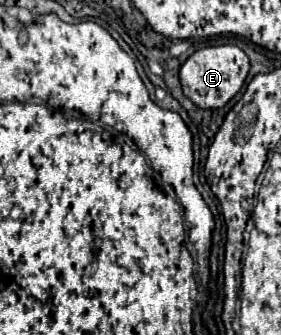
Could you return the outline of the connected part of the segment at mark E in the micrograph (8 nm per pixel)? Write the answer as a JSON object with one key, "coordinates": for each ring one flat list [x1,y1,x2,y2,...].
{"coordinates":[[216,45,204,47,192,53,180,67,180,83,184,95,202,109,220,109,224,107,244,85,250,63,246,53,236,45]]}

